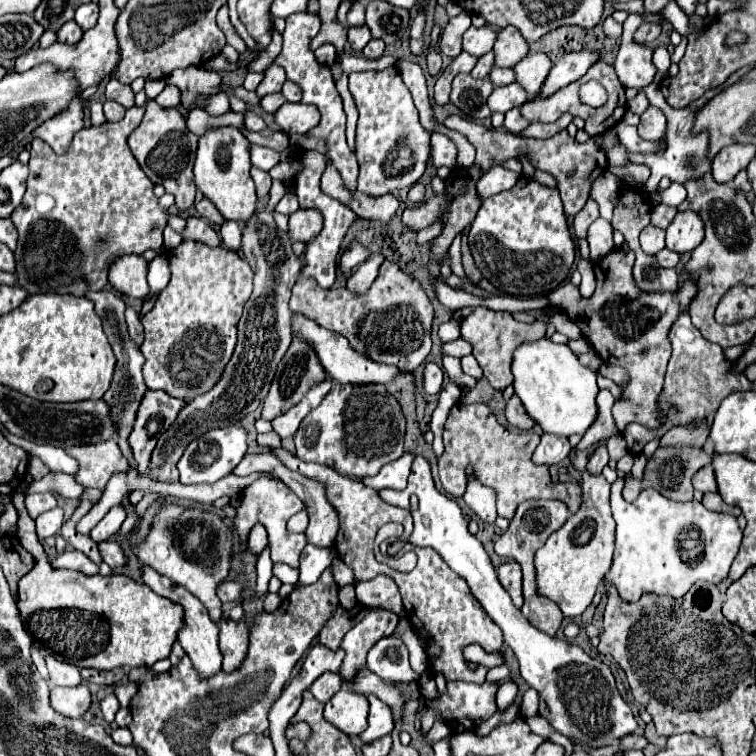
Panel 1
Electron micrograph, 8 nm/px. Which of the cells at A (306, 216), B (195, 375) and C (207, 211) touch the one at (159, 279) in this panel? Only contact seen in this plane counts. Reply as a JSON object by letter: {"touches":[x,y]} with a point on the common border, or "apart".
{"A":"apart","B":{"touches":[169,270]},"C":"apart"}

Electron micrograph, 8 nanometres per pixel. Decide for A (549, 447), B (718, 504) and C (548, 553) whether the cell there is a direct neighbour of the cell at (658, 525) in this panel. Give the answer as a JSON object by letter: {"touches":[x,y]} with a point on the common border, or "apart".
{"A":"apart","B":{"touches":[717,511]},"C":{"touches":[614,533]}}

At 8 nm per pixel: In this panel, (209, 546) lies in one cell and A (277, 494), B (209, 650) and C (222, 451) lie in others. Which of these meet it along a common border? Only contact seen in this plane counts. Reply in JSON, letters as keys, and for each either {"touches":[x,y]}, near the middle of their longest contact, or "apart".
{"A":{"touches":[231,528]},"B":{"touches":[186,590]},"C":"apart"}

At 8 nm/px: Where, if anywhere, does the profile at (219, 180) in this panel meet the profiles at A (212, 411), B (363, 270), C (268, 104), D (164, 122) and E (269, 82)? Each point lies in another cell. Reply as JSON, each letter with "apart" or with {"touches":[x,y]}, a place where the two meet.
{"A":{"touches":[248,218]},"B":"apart","C":"apart","D":{"touches":[193,164]},"E":"apart"}

